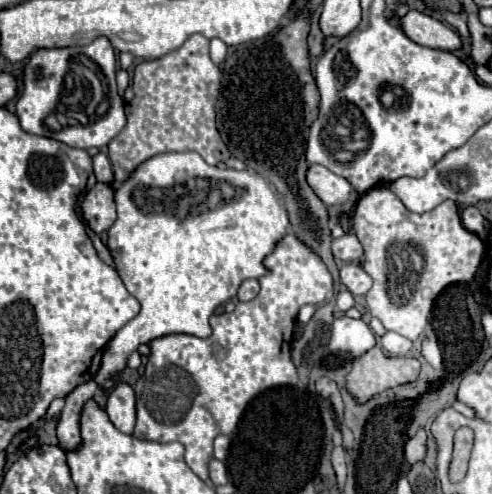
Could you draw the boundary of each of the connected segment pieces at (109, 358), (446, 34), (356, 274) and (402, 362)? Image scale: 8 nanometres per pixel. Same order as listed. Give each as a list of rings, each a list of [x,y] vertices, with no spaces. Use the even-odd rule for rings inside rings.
[[[186,151],[186,153],[162,153],[162,155],[156,155],[156,157],[148,159],[148,161],[144,161],[138,167],[138,171],[134,171],[134,175],[128,181],[124,181],[122,185],[116,187],[116,197],[114,199],[116,199],[116,207],[118,207],[118,219],[116,219],[116,223],[108,231],[108,247],[110,247],[114,259],[116,259],[116,269],[118,269],[120,277],[122,277],[126,289],[140,301],[142,309],[108,343],[108,351],[104,353],[102,367],[100,367],[98,375],[96,375],[96,383],[104,385],[104,387],[112,387],[112,379],[110,377],[126,367],[126,361],[128,361],[130,353],[136,351],[138,345],[142,345],[142,343],[148,343],[148,341],[152,341],[156,337],[170,335],[170,333],[188,333],[188,335],[196,335],[196,337],[208,337],[210,331],[212,331],[208,319],[214,313],[214,309],[218,305],[222,305],[222,303],[230,301],[236,295],[236,291],[242,285],[242,281],[246,281],[246,279],[260,279],[262,275],[268,275],[270,273],[270,271],[266,271],[266,265],[262,263],[262,259],[266,259],[266,255],[270,255],[270,251],[274,251],[274,243],[278,243],[278,239],[282,239],[282,235],[286,235],[286,231],[288,231],[288,215],[286,215],[286,209],[280,205],[274,187],[262,175],[252,173],[248,169],[236,171],[236,169],[228,169],[228,167],[212,167],[198,153],[194,153],[194,151]],[[220,181],[224,181],[224,183],[228,183],[232,187],[234,195],[230,199],[224,199],[218,193],[218,183]]]
[[[408,11],[404,17],[398,19],[398,25],[404,31],[404,35],[418,45],[444,49],[444,51],[456,51],[462,47],[460,37],[454,31],[450,31],[444,23],[420,11]]]
[[[346,263],[340,269],[340,281],[354,297],[362,297],[372,287],[370,275],[358,263]]]
[[[382,355],[378,359],[356,359],[354,367],[352,361],[352,371],[346,377],[346,387],[360,403],[364,403],[374,393],[380,393],[386,387],[394,387],[394,385],[400,385],[400,383],[414,379],[418,373],[418,367],[420,367],[420,363],[416,359],[410,359],[410,357],[386,357],[386,355]]]

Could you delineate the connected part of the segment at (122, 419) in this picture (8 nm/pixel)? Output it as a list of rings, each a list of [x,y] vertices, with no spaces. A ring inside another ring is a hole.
[[[118,383],[108,395],[106,413],[118,431],[132,433],[136,421],[136,395],[128,383]]]

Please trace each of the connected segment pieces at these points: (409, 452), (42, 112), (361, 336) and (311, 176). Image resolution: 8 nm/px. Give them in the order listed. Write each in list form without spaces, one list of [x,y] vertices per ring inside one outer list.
[[[420,429],[420,431],[412,437],[412,441],[406,443],[404,455],[406,455],[406,461],[408,461],[408,463],[416,463],[416,461],[424,459],[424,453],[426,453],[426,437],[428,437],[428,433],[426,433],[424,429]]]
[[[106,37],[90,45],[40,49],[24,71],[16,115],[26,133],[50,137],[76,149],[104,147],[126,125],[124,101],[116,91],[116,53]]]
[[[338,317],[332,325],[332,337],[328,349],[332,353],[350,353],[352,357],[362,357],[376,345],[376,337],[372,329],[362,319]]]
[[[310,165],[310,171],[306,173],[306,181],[310,183],[318,199],[322,199],[322,203],[326,205],[342,205],[352,191],[352,185],[344,177],[334,175],[322,165]]]

